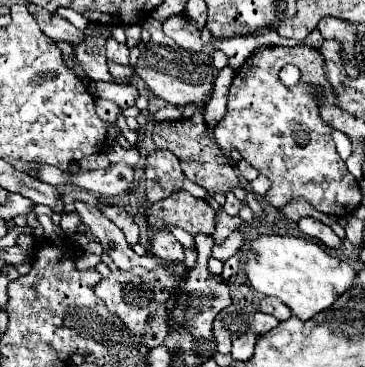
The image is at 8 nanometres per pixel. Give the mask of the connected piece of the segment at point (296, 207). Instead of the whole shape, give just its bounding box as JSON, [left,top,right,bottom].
[280,199,336,225]

